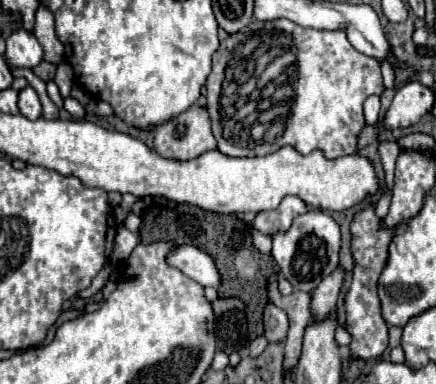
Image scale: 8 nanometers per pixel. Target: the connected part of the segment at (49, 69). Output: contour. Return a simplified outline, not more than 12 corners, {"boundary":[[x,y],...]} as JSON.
{"boundary":[[42,61],[32,69],[40,79],[54,79],[56,65]]}

